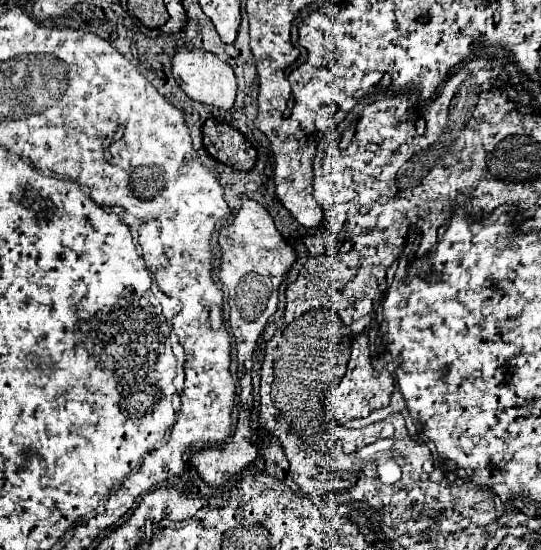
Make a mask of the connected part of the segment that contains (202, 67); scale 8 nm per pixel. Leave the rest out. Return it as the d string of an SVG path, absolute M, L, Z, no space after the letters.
M191 47L179 49L175 53L175 57L173 57L173 77L179 81L179 85L183 87L183 91L193 101L201 101L201 103L207 103L207 105L215 105L215 107L225 109L225 111L233 107L235 91L237 91L235 73L231 69L231 65L227 65L225 61L221 61L219 57L215 57L211 51L191 49Z

